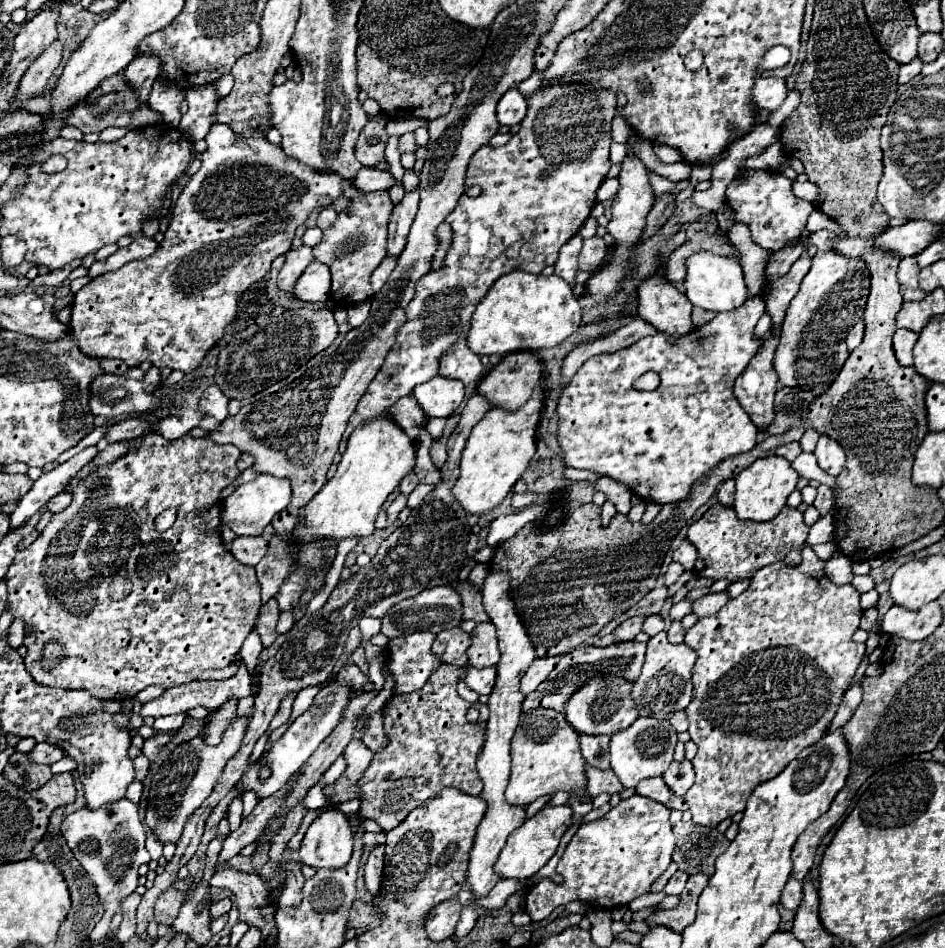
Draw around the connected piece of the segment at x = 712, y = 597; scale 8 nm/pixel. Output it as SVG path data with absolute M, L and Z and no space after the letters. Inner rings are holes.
M711 592L699 600L693 602L693 612L703 618L703 616L711 616L715 614L719 608L723 608L729 602L729 594L727 592Z

